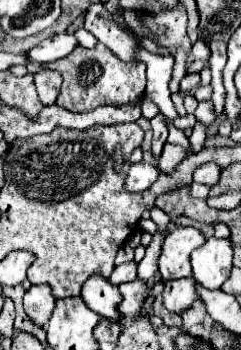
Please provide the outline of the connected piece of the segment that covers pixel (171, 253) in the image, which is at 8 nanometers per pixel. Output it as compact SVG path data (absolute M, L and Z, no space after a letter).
M175 227L163 241L159 259L159 273L163 281L189 277L189 255L195 247L205 243L203 233L197 227Z

